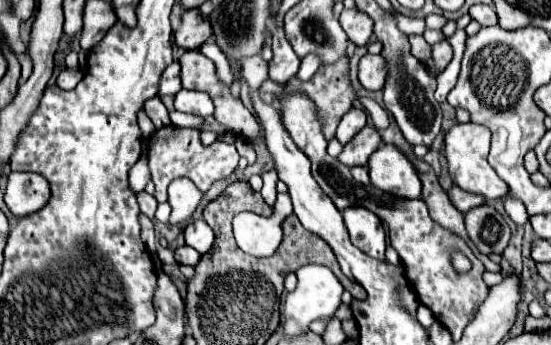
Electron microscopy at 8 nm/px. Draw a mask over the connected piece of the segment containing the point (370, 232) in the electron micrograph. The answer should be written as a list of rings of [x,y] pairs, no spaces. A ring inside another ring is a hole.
[[[349,206],[343,210],[343,222],[353,246],[373,258],[385,258],[385,230],[371,210],[363,206]]]

